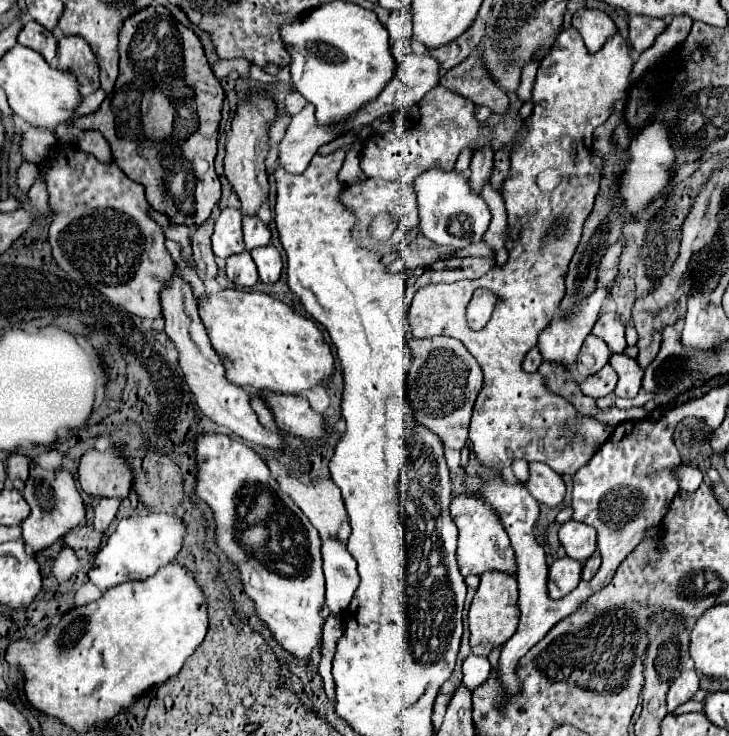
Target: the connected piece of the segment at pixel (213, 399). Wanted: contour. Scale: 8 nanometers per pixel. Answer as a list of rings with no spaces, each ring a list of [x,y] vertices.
[[[176,266],[172,272],[172,280],[168,280],[168,288],[164,288],[162,292],[162,308],[164,308],[164,320],[166,320],[166,334],[172,338],[172,342],[176,344],[178,352],[180,352],[180,366],[182,372],[186,376],[186,382],[196,398],[198,408],[212,418],[216,424],[222,424],[226,428],[230,428],[234,434],[238,434],[240,438],[260,444],[260,446],[268,446],[272,450],[284,448],[284,440],[280,438],[280,434],[268,434],[264,432],[264,428],[260,426],[248,394],[240,388],[240,386],[232,386],[226,376],[224,376],[224,366],[222,362],[216,358],[216,352],[210,346],[208,334],[204,330],[204,324],[198,316],[196,310],[196,300],[192,296],[192,286],[180,276],[180,268]]]

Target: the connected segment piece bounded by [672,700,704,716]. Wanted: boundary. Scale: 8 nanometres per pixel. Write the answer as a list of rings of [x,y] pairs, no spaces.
[[[689,700],[686,703],[677,707],[673,712],[672,715],[678,716],[683,713],[690,713],[690,712],[702,712],[703,711],[703,702],[697,702],[693,700]]]

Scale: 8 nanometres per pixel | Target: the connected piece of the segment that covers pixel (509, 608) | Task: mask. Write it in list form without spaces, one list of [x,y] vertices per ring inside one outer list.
[[[508,572],[480,574],[480,586],[476,590],[476,596],[474,596],[470,612],[468,612],[472,652],[480,654],[480,656],[488,656],[492,648],[504,644],[504,640],[508,640],[508,636],[512,636],[516,632],[518,622],[520,622],[518,584],[516,584],[514,574],[508,574]]]

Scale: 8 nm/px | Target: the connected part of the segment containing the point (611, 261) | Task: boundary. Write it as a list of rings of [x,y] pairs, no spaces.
[[[622,242],[610,246],[600,262],[600,270],[598,270],[598,284],[610,288],[612,282],[614,282],[614,276],[616,276],[616,264],[618,264],[618,256],[620,256],[620,250],[622,250]]]

